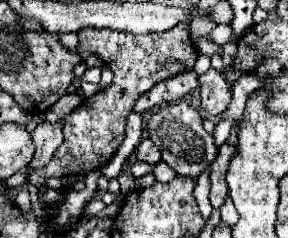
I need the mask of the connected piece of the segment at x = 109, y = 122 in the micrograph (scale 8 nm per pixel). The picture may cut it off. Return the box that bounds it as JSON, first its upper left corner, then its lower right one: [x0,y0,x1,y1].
[28,21,198,187]

